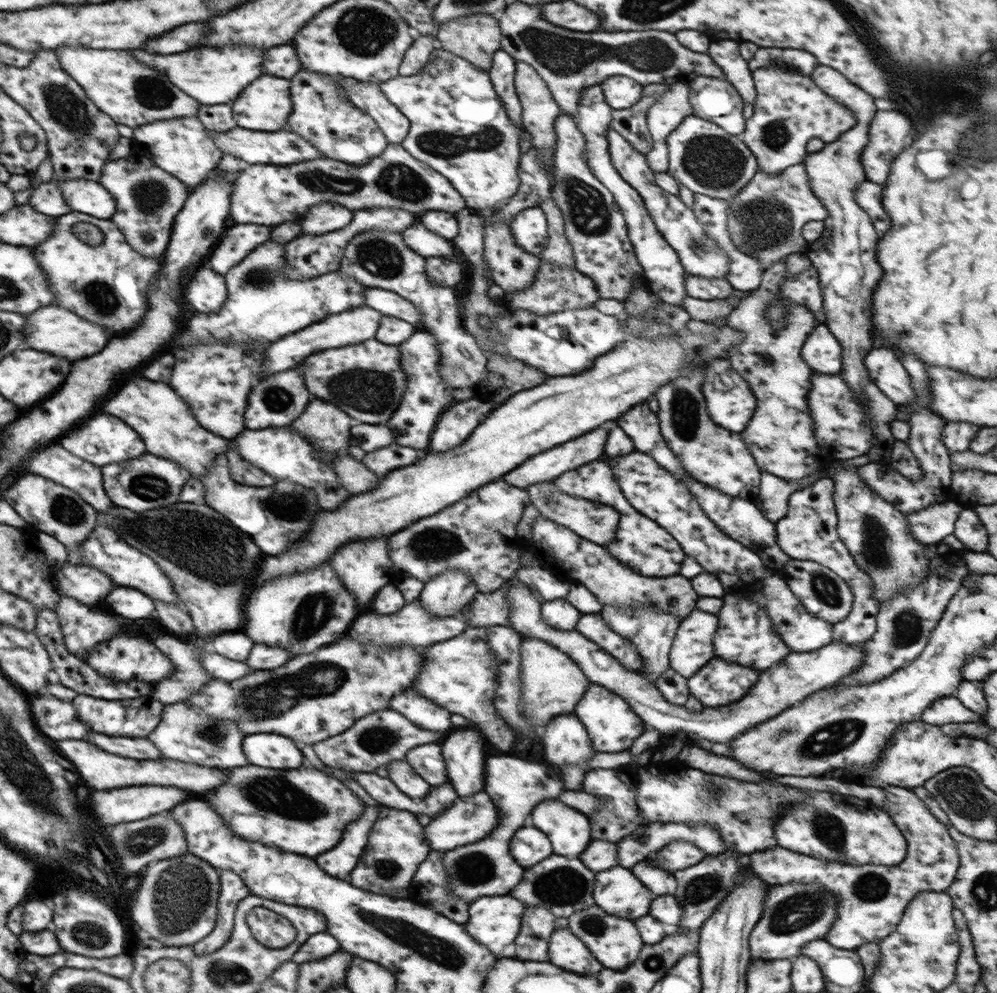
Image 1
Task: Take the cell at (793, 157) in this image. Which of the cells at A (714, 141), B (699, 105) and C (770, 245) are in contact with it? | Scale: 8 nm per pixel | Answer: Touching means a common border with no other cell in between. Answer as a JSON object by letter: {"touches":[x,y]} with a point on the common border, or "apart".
{"A":{"touches":[750,150]},"B":{"touches":[743,129]},"C":{"touches":[768,173]}}

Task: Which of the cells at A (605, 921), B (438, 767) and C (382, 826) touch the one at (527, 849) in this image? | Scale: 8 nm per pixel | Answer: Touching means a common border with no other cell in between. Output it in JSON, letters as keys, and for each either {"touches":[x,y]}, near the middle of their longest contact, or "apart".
{"A":"apart","B":"apart","C":"apart"}

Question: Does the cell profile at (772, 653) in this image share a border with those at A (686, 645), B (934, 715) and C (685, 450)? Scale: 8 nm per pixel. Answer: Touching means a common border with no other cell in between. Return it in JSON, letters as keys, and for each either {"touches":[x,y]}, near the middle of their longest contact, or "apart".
{"A":{"touches":[714,635]},"B":"apart","C":"apart"}

